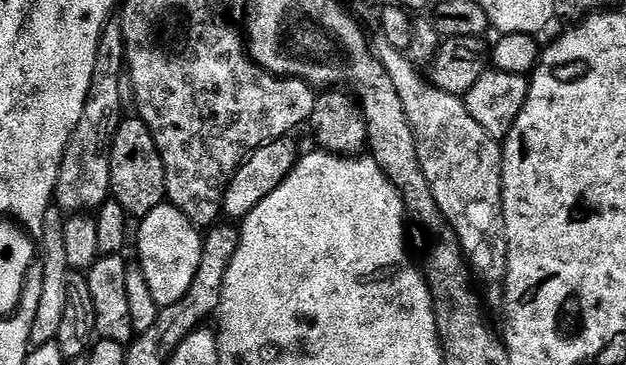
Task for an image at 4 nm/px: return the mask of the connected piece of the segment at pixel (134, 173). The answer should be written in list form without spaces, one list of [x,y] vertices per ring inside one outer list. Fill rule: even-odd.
[[[123,119],[114,132],[114,143],[110,146],[110,194],[113,203],[119,204],[130,218],[144,217],[166,200],[166,171],[162,165],[156,142],[146,123],[140,119]]]

